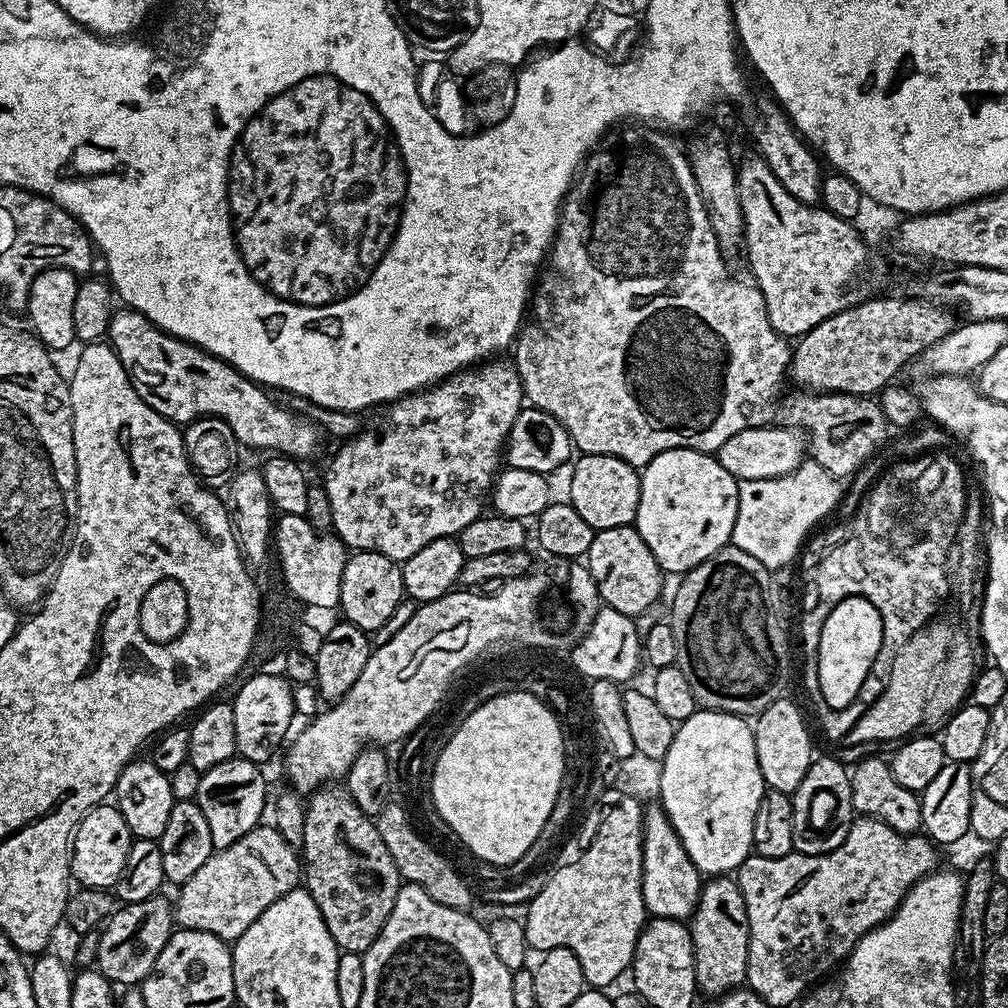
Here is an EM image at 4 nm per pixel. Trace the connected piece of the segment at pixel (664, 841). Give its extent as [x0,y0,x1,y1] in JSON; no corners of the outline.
[642,807,702,921]

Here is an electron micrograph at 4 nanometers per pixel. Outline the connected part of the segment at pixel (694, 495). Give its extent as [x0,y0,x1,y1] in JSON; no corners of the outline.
[634,448,739,573]

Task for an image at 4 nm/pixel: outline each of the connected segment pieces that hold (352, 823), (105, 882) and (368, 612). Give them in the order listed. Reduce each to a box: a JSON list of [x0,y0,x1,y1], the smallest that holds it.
[[303,787,402,954],[72,802,134,889],[339,551,405,633]]

